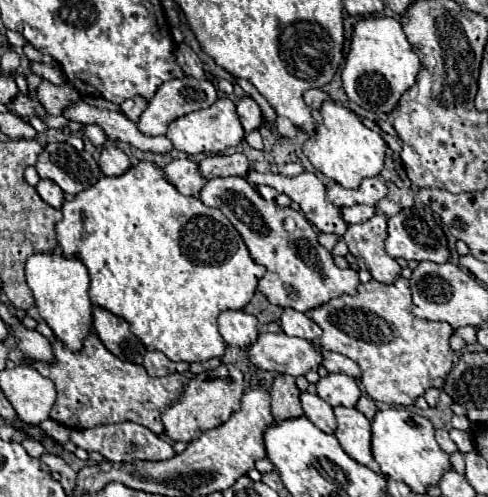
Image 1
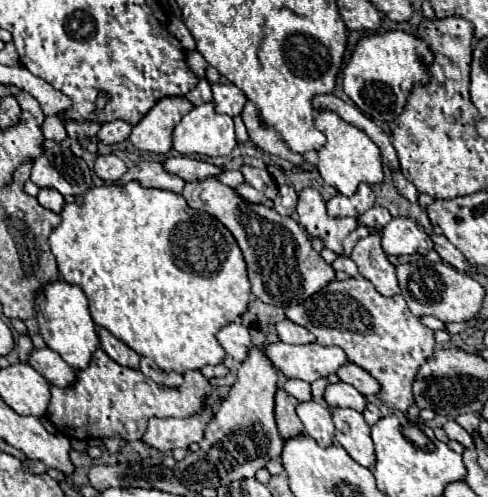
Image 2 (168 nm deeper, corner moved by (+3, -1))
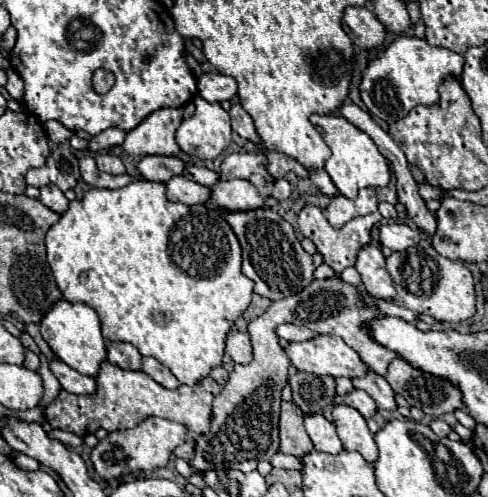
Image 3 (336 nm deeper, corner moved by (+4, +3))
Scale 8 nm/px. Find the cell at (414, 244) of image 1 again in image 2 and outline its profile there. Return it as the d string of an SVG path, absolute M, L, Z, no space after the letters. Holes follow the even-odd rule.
M396 217L382 229L382 249L386 255L428 253L434 247L428 233L408 217Z

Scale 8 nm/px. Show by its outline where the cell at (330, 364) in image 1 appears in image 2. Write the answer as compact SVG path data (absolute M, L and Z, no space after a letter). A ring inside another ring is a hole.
M354 363L344 365L344 367L338 371L338 377L340 377L344 383L356 387L356 389L358 389L362 395L366 395L366 397L376 395L376 393L380 391L380 383L378 383L368 371L364 371L362 367L358 367L358 365L354 365Z

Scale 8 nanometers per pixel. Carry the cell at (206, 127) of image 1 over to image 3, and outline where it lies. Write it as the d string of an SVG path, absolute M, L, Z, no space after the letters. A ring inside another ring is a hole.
M195 97L195 107L195 113L179 125L175 141L189 157L215 159L231 143L229 113L221 105L211 105L201 97Z

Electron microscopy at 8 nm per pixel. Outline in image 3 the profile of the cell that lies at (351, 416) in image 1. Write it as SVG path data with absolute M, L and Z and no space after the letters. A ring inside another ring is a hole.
M335 405L333 407L333 423L337 427L337 435L345 449L359 451L365 461L375 463L377 461L377 445L373 441L373 433L367 427L367 421L357 409L351 409L349 405Z

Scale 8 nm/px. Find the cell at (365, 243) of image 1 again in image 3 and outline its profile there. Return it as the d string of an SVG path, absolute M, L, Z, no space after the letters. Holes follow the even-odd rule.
M365 245L357 253L357 271L361 273L363 287L379 299L395 299L395 287L385 267L385 257L379 245Z

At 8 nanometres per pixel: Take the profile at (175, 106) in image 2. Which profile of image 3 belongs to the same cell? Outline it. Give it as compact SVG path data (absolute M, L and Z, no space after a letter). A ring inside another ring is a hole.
M183 107L157 109L127 133L123 149L129 155L179 155L175 129L181 121Z

